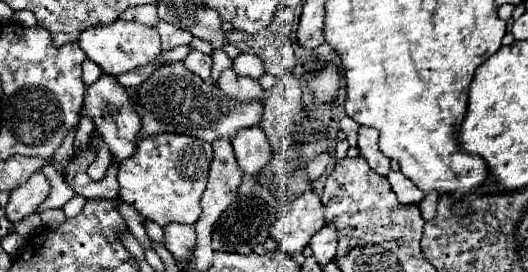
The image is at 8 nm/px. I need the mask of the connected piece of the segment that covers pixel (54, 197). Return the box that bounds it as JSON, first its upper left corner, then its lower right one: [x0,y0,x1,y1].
[37,166,76,213]

